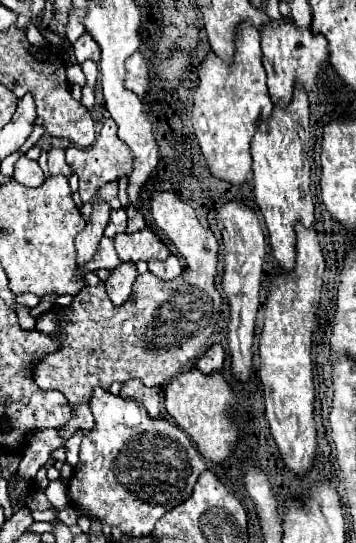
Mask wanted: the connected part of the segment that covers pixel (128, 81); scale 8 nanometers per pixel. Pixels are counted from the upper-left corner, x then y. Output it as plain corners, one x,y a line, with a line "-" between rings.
136,51
134,55
130,55
126,59
126,79
124,79
124,87
128,87
128,91
144,97
148,91
148,69
146,69
146,59
142,57
140,51

